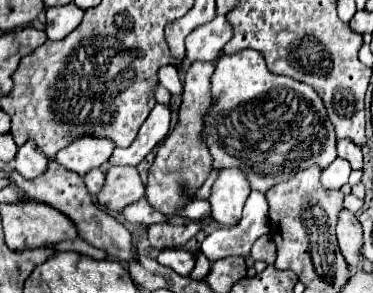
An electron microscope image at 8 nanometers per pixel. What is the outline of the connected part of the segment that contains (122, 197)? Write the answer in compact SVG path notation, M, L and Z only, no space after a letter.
M112 166L106 174L106 184L104 190L100 190L98 194L98 202L102 206L106 206L108 210L124 210L128 204L134 204L138 200L144 198L144 184L140 180L140 174L134 166Z

